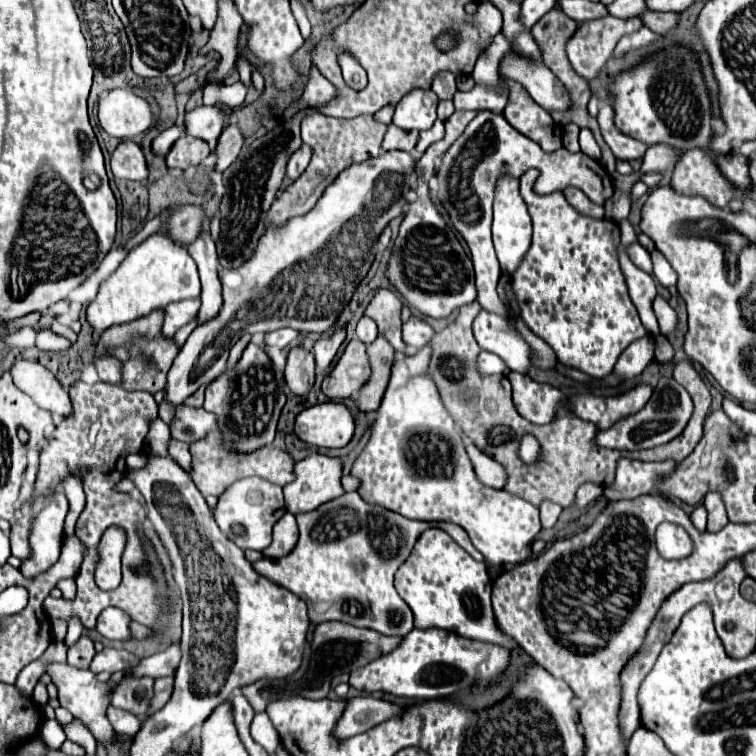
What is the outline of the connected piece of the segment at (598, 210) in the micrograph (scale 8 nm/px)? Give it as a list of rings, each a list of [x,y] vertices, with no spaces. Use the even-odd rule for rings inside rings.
[[[567,187],[563,193],[565,193],[567,201],[569,201],[579,213],[589,215],[589,217],[595,217],[595,219],[603,219],[605,207],[593,203],[591,199],[587,199],[587,195],[583,195],[583,191],[579,191],[579,189],[575,189],[575,187]]]

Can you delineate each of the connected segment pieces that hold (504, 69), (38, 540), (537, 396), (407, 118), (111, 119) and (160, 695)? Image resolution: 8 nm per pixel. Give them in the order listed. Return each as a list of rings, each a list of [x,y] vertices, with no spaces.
[[[507,53],[499,63],[499,73],[503,77],[519,81],[529,91],[533,101],[549,113],[567,111],[567,107],[571,107],[567,89],[563,87],[563,83],[559,83],[559,79],[555,79],[555,75],[551,75],[549,67],[545,65]]]
[[[63,491],[55,493],[53,503],[49,503],[33,521],[31,531],[31,549],[33,555],[23,561],[21,573],[25,577],[37,577],[45,573],[57,559],[63,545],[63,521],[67,515],[69,503]]]
[[[511,371],[509,381],[513,385],[513,403],[519,413],[531,423],[549,423],[555,417],[557,405],[565,401],[563,393],[551,385],[535,383],[531,377]]]
[[[415,89],[395,107],[393,123],[403,131],[427,131],[437,119],[437,97],[431,89]]]
[[[113,89],[99,99],[99,125],[111,137],[133,139],[153,125],[151,103],[131,89]]]
[[[159,677],[155,679],[155,699],[153,699],[153,709],[159,711],[171,697],[173,693],[173,677]]]

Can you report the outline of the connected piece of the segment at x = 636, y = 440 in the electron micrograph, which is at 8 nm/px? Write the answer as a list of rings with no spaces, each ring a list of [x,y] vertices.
[[[661,377],[649,403],[639,413],[615,423],[615,427],[607,431],[599,431],[595,437],[595,445],[609,447],[609,449],[627,449],[627,451],[651,449],[655,445],[663,445],[675,439],[677,435],[681,435],[691,419],[691,413],[693,413],[693,401],[689,393],[675,379]]]

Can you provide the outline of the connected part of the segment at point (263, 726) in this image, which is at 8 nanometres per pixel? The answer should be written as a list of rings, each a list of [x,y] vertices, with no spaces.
[[[257,713],[251,723],[251,737],[267,749],[269,755],[275,755],[275,747],[279,743],[279,733],[275,731],[267,713]]]

